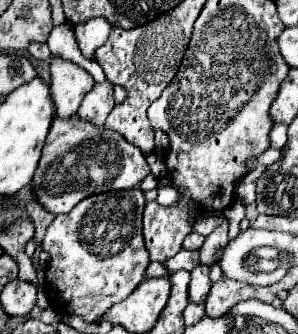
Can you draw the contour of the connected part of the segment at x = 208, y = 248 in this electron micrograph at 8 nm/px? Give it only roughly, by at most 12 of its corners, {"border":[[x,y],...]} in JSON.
{"border":[[229,221],[223,223],[201,247],[201,257],[213,257],[229,241]]}

